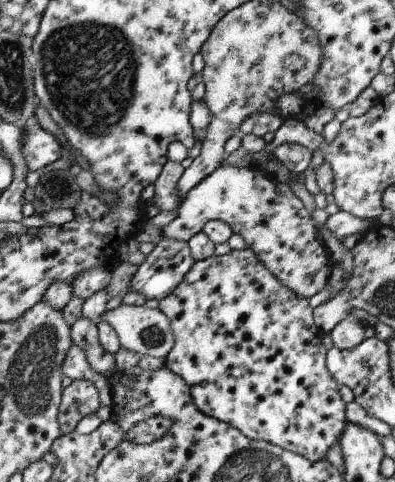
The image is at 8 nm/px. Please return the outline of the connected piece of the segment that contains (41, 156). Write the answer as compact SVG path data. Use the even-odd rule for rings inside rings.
M34 122L23 138L23 156L30 171L39 171L64 156L64 152L57 138Z

